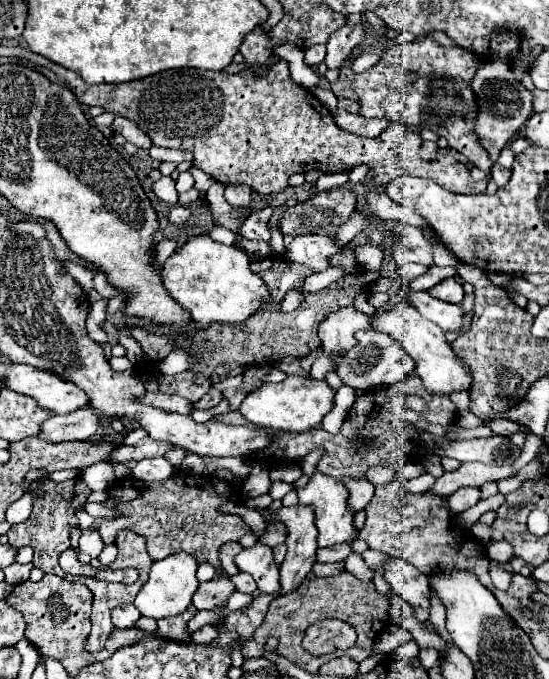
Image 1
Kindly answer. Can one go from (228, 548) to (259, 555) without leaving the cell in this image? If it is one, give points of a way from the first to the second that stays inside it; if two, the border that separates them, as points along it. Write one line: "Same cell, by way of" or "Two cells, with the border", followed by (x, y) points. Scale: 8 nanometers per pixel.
Two cells, with the border (240, 572), (239, 568), (237, 567), (237, 564), (235, 563), (235, 559), (236, 556), (239, 553), (241, 553), (241, 551), (243, 551), (244, 549)

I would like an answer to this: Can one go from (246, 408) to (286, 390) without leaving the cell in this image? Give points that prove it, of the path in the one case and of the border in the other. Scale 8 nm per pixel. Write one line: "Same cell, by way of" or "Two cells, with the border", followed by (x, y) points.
Same cell, by way of (266, 404)

